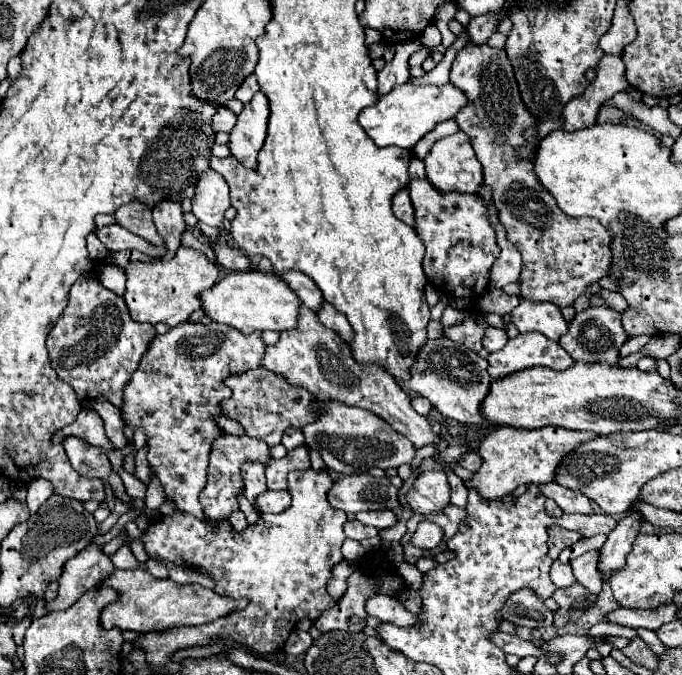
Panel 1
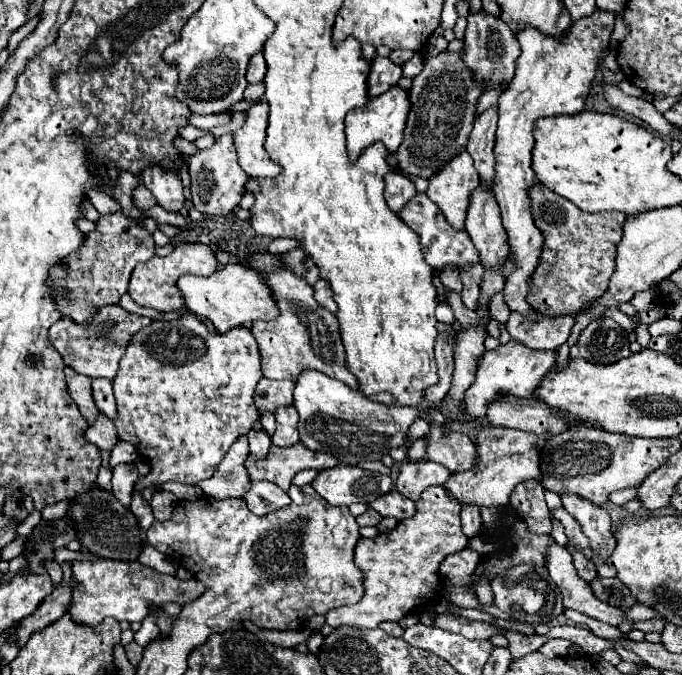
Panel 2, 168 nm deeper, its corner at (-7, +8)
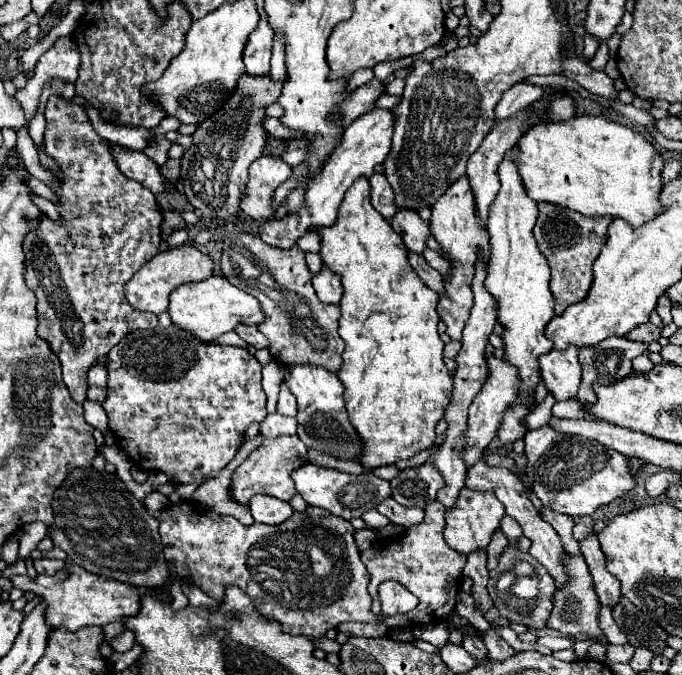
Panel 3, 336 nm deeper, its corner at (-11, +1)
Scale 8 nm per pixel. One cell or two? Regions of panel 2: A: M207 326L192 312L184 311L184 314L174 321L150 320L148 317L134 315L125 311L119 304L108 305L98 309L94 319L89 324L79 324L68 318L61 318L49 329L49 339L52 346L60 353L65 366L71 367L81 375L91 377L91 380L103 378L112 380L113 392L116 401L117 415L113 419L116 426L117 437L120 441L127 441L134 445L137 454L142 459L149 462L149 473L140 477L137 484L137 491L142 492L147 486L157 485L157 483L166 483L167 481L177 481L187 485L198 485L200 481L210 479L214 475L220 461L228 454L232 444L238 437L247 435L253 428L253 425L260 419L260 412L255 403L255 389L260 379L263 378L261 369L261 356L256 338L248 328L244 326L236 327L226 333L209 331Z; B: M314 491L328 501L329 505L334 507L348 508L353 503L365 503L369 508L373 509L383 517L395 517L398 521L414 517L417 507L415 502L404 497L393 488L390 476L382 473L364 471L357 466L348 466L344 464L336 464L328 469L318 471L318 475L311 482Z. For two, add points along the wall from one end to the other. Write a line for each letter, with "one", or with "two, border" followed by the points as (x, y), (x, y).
A: two, border (152, 320), (150, 324), (140, 328), (129, 339), (118, 363), (113, 380)
B: two, border (393, 489), (378, 496), (368, 505)

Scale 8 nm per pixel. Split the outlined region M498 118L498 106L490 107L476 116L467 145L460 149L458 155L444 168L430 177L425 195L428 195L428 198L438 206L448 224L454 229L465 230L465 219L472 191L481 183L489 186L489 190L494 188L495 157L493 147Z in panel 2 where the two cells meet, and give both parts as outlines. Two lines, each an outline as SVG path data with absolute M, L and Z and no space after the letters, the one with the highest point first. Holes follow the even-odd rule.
M498 106L490 107L476 116L466 145L467 153L474 160L474 167L479 173L480 182L494 188L495 157L493 147L499 118Z
M466 146L434 176L425 195L442 211L448 224L465 230L465 219L472 191L481 184L474 160Z

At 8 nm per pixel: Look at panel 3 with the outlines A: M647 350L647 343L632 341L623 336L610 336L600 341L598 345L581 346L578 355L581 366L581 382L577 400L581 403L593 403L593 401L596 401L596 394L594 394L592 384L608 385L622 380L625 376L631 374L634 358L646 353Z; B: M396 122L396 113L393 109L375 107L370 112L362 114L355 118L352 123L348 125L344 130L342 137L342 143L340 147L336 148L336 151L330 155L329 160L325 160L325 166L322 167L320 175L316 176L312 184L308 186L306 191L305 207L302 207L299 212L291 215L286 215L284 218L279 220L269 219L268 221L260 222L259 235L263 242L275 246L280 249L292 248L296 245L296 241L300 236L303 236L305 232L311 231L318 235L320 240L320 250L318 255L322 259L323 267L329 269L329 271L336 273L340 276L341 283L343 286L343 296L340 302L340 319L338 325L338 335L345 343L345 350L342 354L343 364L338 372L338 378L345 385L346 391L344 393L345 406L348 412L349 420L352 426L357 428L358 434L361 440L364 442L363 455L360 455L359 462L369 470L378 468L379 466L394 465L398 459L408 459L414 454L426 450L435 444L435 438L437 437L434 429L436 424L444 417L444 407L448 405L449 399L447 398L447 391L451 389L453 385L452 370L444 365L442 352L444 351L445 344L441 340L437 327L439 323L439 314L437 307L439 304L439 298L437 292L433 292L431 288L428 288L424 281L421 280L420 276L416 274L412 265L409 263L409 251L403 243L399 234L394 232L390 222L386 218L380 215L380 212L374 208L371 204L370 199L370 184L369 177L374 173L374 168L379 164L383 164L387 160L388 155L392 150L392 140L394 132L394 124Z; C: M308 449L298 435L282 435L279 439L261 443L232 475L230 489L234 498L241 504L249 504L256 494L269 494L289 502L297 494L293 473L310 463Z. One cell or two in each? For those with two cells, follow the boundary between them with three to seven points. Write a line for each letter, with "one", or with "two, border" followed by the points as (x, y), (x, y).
A: one
B: two, border (368, 177), (361, 175), (345, 191), (331, 224), (314, 226), (311, 230)
C: one

